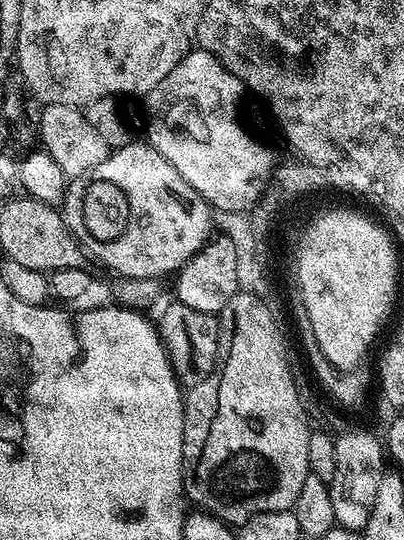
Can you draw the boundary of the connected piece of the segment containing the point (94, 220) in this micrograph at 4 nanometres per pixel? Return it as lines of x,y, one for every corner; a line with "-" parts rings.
131,141
127,145
110,150
108,157
99,165
95,165
95,169
91,169
85,175
76,176
65,188
63,214
65,216
66,227
68,227
69,232
77,239
78,243
81,244
82,248
92,258
94,255
95,258
101,259
103,266
110,267
115,273
114,276
122,279
130,279
131,277
161,279
165,277
168,271
170,273
176,273
181,270
181,266
188,259
195,257
195,253
199,253
205,247
205,244
209,242
211,236
214,234
214,208
210,207
209,202
199,193
195,193
195,189
191,189
191,185
187,185
187,181
183,181
183,177
179,177
179,169
175,169
175,165
171,165
171,161
167,161
167,157
163,157
163,153
159,153
145,141
141,141
141,143

